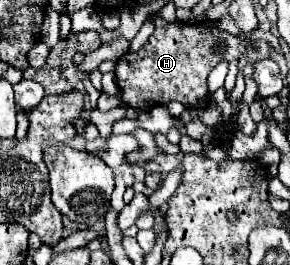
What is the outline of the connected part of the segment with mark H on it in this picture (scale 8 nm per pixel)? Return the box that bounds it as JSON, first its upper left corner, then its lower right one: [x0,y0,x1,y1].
[116,18,250,110]

